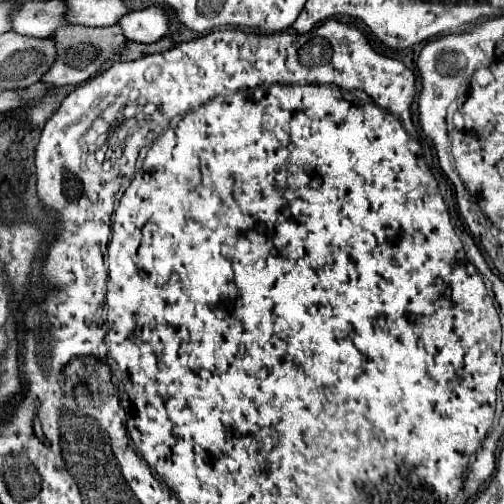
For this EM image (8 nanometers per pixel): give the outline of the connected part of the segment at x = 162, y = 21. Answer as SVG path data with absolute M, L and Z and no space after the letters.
M149 6L145 10L135 10L119 20L123 34L141 44L151 44L161 40L169 32L169 16L161 6Z

